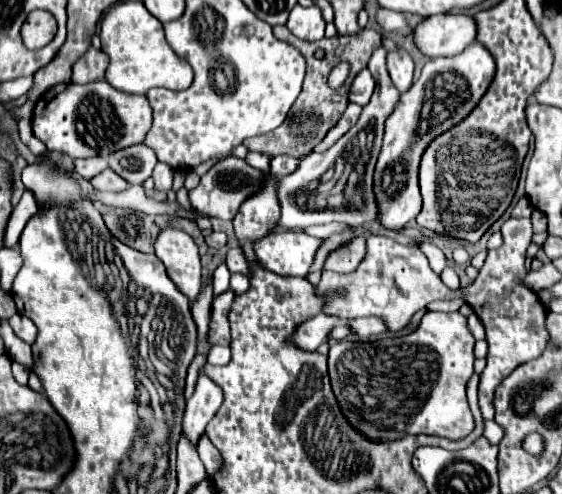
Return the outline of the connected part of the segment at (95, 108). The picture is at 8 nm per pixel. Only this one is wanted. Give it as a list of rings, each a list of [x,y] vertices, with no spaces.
[[[106,80],[90,82],[90,84],[58,84],[50,88],[34,106],[32,116],[32,128],[34,136],[46,144],[50,152],[60,152],[70,158],[90,158],[90,156],[110,156],[116,150],[134,146],[144,142],[144,136],[148,134],[152,126],[152,108],[148,104],[146,96],[138,94],[126,94],[110,86]]]

